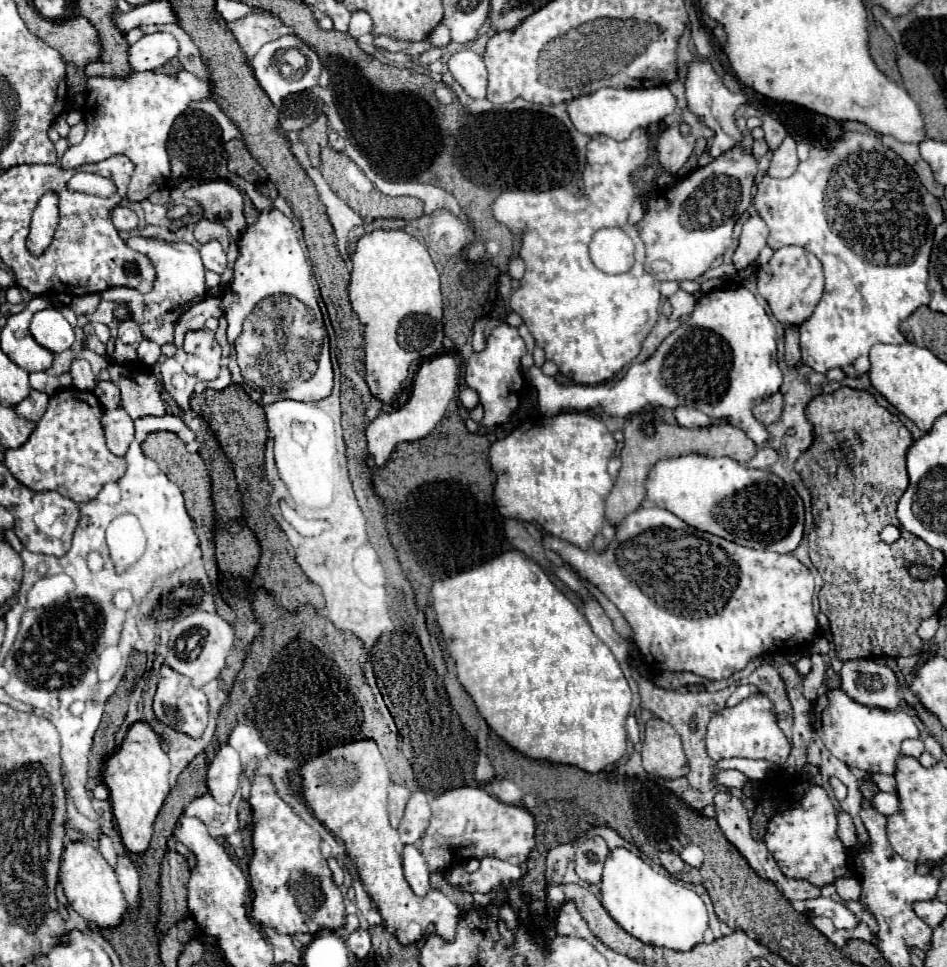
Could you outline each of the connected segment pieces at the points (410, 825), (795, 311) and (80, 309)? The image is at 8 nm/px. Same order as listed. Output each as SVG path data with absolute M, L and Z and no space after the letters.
M417 789L411 793L409 801L407 801L407 807L405 807L405 817L399 825L399 835L401 835L401 841L403 843L417 843L419 837L423 835L423 831L427 829L429 825L429 819L431 819L431 809L429 809L429 799L427 795Z
M781 247L773 253L767 265L761 265L757 277L757 291L769 303L771 313L783 325L801 325L811 317L819 297L823 295L821 261L803 247Z
M97 293L95 295L83 295L83 297L73 297L69 307L75 311L77 317L79 315L91 315L97 309L99 301L101 301L101 297Z

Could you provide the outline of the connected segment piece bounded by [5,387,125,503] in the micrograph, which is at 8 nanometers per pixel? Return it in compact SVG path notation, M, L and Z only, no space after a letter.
M55 391L29 439L19 449L5 451L7 469L29 489L55 489L77 503L95 499L105 483L119 481L125 473L125 457L113 455L105 445L101 415L103 405L93 391Z

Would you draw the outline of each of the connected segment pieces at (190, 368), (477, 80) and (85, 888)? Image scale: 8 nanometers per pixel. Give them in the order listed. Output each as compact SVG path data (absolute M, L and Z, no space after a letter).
M207 329L185 333L183 351L187 353L187 361L183 369L201 381L213 381L221 371L221 347L213 335Z
M469 49L457 51L449 57L447 67L449 67L453 79L465 89L465 93L469 97L475 97L475 99L485 97L487 71L485 71L483 59L477 53L473 53Z
M89 841L67 843L65 855L61 861L59 881L63 885L69 905L87 923L95 923L97 927L117 927L123 921L123 917L127 915L127 901L123 897L115 871L109 867L109 863L101 857L101 853Z

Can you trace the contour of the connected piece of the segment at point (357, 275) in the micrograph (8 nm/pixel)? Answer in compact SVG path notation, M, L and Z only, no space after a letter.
M377 229L363 235L351 259L349 299L363 327L365 379L375 397L388 400L402 389L413 361L435 357L443 347L439 273L427 247L405 231Z

